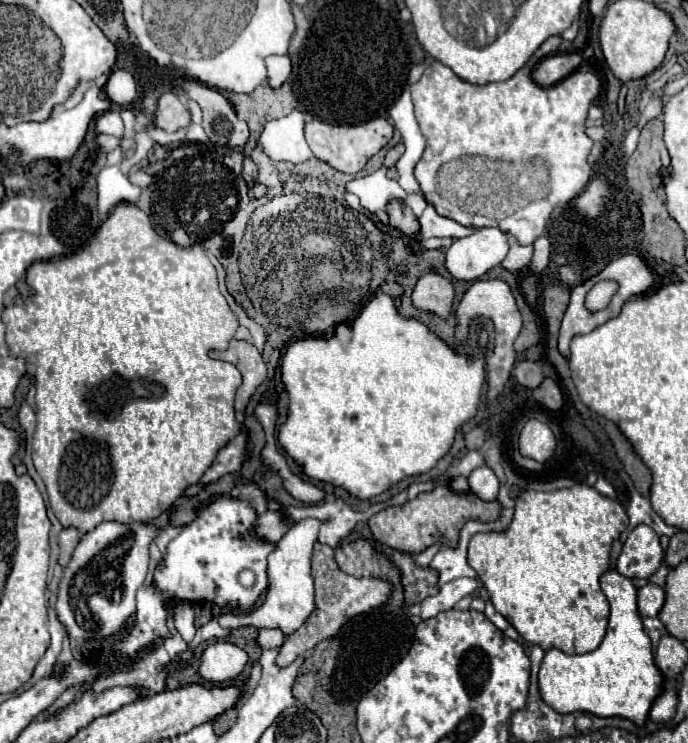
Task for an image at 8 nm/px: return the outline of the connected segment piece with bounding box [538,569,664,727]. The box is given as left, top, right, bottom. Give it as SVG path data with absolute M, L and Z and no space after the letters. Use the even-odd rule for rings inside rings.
M610 569L600 579L610 603L610 619L604 641L596 651L566 655L560 649L546 651L538 671L538 691L556 713L590 713L596 717L624 717L644 727L648 711L664 687L664 675L654 663L650 637L644 631L636 605L636 587L628 577Z

